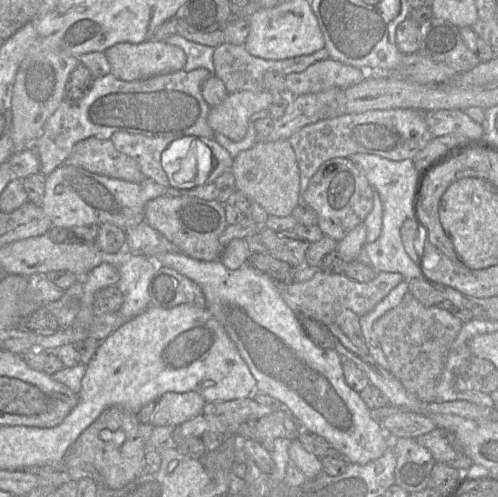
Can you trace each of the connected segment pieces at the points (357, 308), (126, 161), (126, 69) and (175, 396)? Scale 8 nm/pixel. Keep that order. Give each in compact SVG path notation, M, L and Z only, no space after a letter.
M318 270L309 281L294 282L287 287L287 290L292 301L299 306L299 313L319 323L329 325L336 323L337 315L345 309L353 311L359 317L370 313L393 288L404 280L400 273L379 272L370 282L359 283L349 279L343 273L329 274Z
M90 137L78 142L65 164L131 183L146 179L137 162L119 152L110 139Z
M165 41L118 43L104 53L110 64L111 73L123 81L177 72L183 70L186 64L184 51Z
M166 392L156 401L156 408L151 416L153 427L177 427L198 415L206 404L197 392Z

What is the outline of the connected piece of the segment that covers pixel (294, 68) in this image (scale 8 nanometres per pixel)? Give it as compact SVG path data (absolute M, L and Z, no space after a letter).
M229 43L217 46L213 54L215 75L223 81L229 94L240 91L261 92L265 89L263 77L267 71L275 71L286 76L290 73L300 73L310 65L326 59L330 59L326 48L310 55L302 55L284 60L266 60L249 54L244 44L234 45Z

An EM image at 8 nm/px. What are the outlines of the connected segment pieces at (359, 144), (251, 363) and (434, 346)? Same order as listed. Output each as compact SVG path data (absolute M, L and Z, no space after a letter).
M410 108L371 110L325 119L299 129L288 141L295 152L299 168L301 199L318 168L332 158L348 158L352 154L366 153L392 161L412 160L433 138L425 114L422 110Z
M181 252L159 254L152 260L158 266L171 268L186 276L201 288L206 309L223 326L256 379L256 391L282 402L307 431L333 444L348 463L365 465L380 458L390 448L390 438L374 412L367 407L359 393L346 384L341 355L335 350L320 347L309 337L298 315L283 300L276 282L269 275L248 264L230 270L219 259L200 261Z
M406 292L402 301L373 323L381 349L389 363L389 371L401 382L403 387L423 402L436 402L436 386L445 367L449 350L462 327L462 321L446 309L425 307L412 294Z

